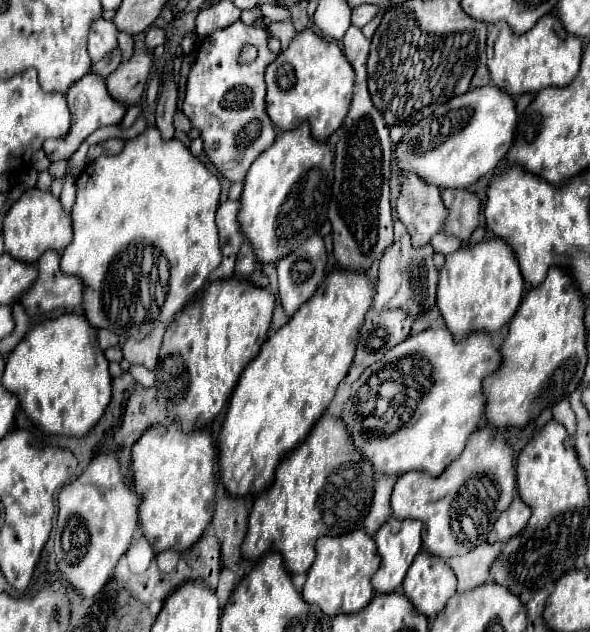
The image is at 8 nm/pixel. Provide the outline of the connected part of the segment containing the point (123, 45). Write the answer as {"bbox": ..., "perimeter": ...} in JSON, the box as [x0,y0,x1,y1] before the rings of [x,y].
{"bbox":[119,33,133,59],"perimeter":[[[119,33],[119,49],[129,59],[133,55],[133,37],[129,33]]]}

